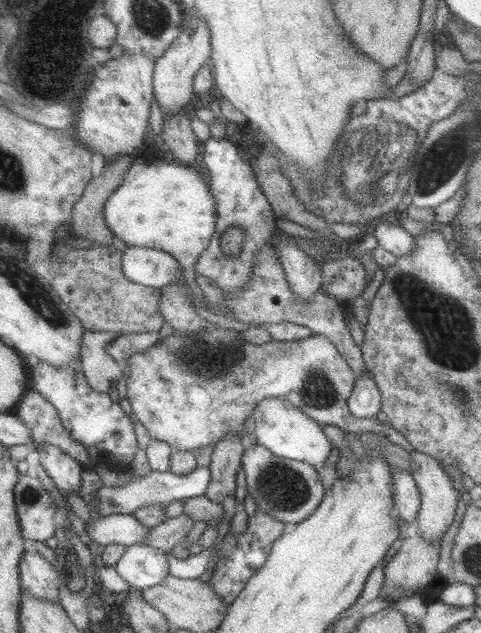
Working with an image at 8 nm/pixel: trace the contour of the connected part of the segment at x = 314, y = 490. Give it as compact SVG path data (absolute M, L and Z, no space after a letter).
M246 445L241 458L245 474L245 488L256 501L258 511L273 516L287 527L306 519L324 498L326 489L318 474L318 468L311 464L279 457L262 445Z

